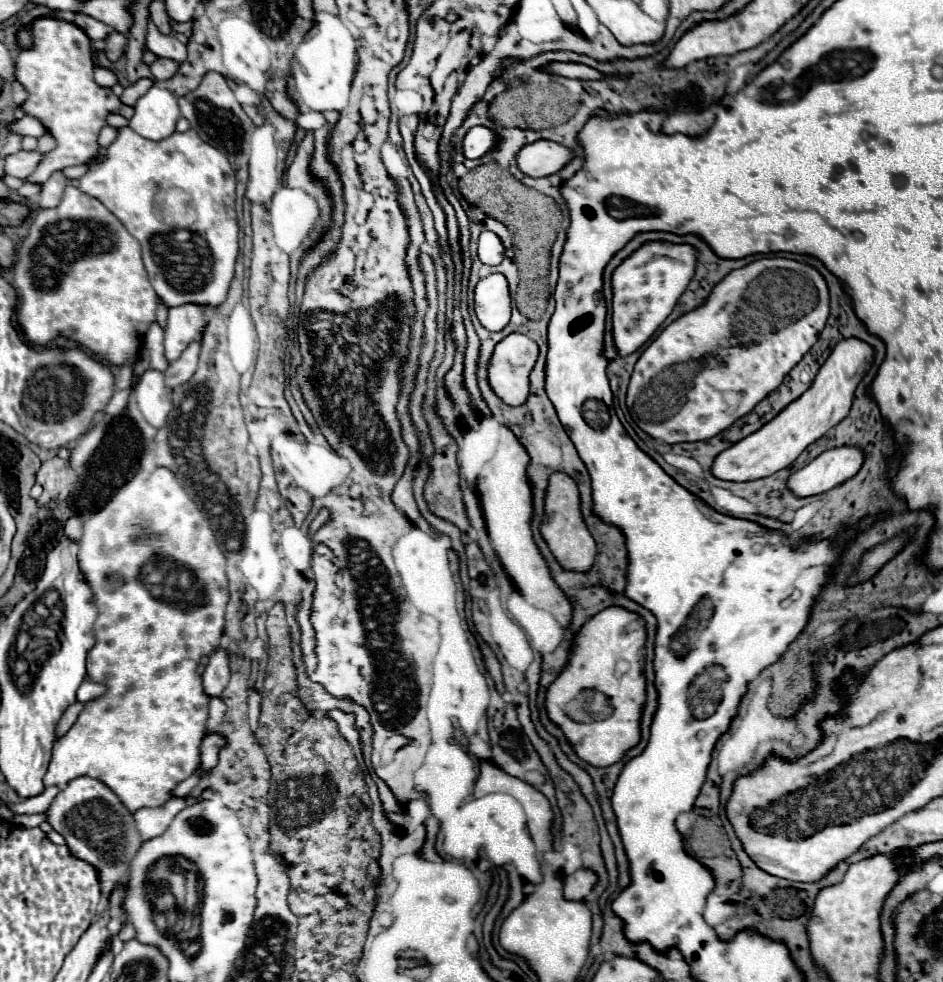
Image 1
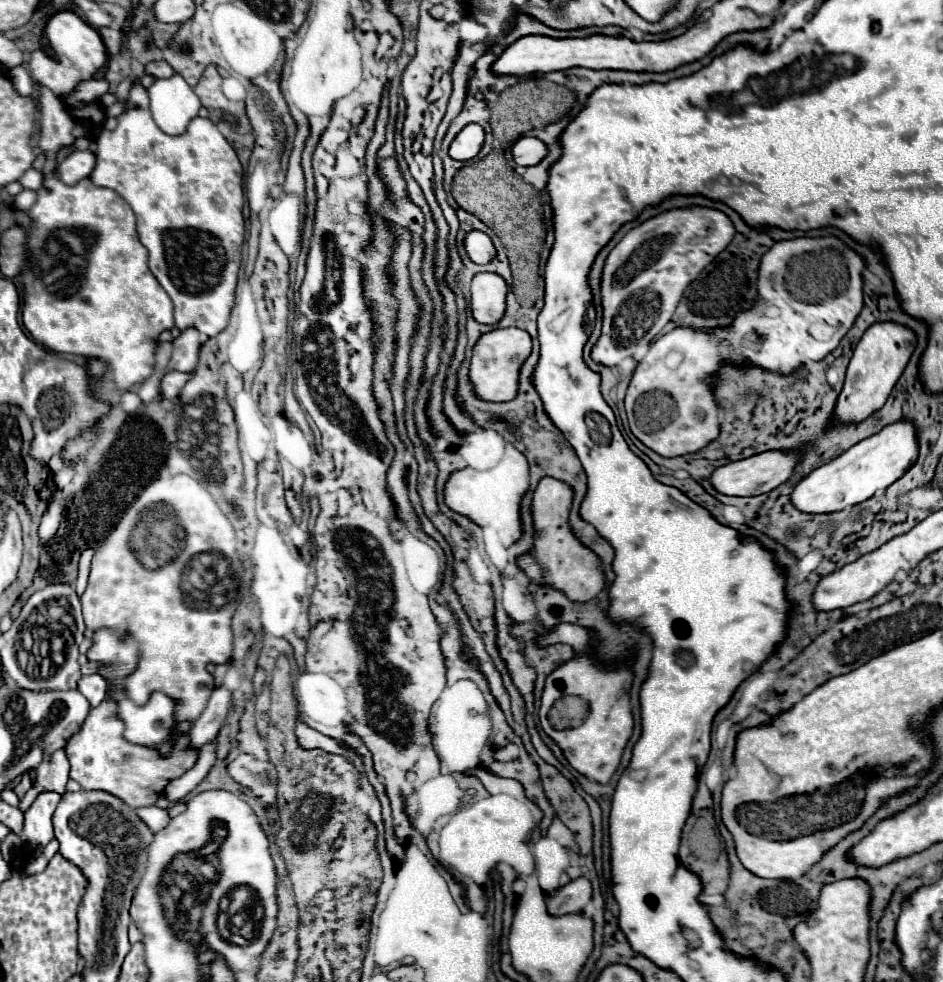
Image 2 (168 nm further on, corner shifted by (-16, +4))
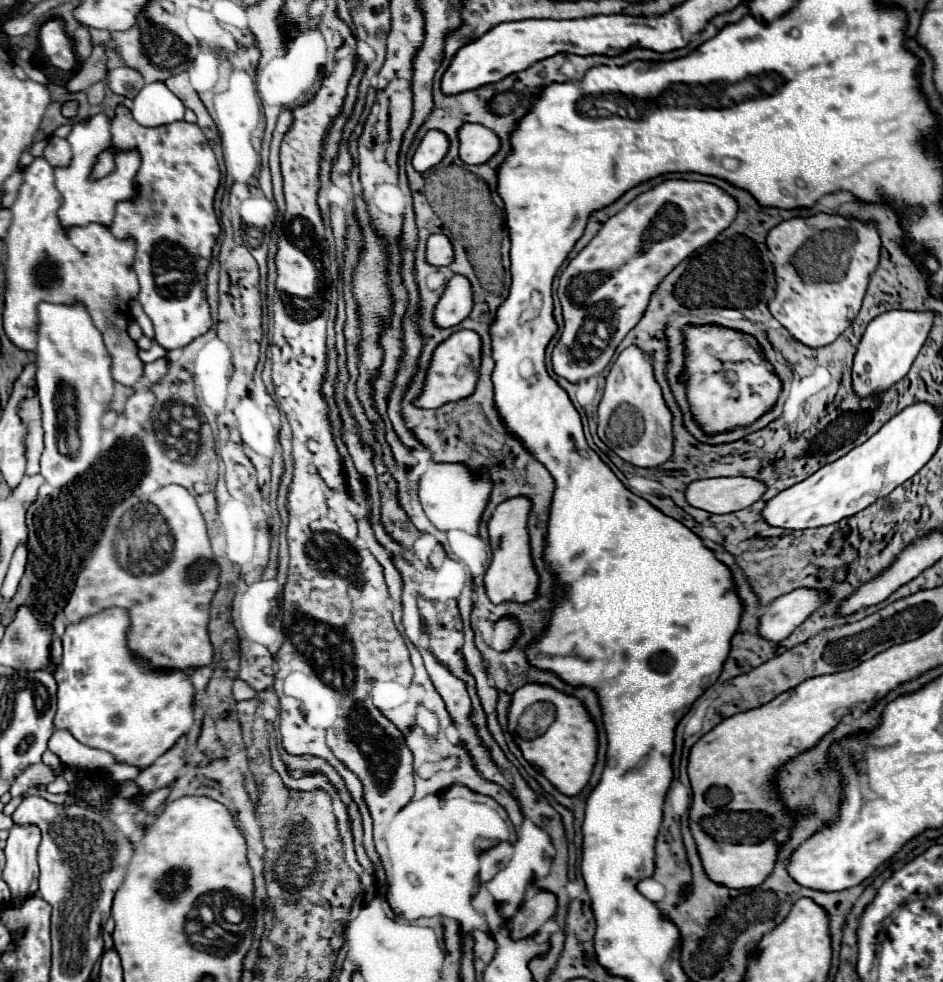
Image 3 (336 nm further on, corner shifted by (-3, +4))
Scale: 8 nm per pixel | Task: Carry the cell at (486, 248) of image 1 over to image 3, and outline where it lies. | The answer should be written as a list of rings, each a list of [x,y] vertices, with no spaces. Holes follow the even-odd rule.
[[[431,234],[425,246],[425,262],[431,266],[447,266],[453,260],[453,246],[445,234]]]

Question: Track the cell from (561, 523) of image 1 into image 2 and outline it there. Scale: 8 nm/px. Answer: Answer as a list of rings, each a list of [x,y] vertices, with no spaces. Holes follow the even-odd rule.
[[[542,478],[538,488],[534,490],[534,552],[518,560],[518,566],[534,580],[548,582],[554,588],[562,590],[570,600],[592,600],[606,586],[606,572],[600,556],[584,546],[580,538],[572,532],[570,526],[570,508],[572,508],[572,486],[560,482],[558,478]]]

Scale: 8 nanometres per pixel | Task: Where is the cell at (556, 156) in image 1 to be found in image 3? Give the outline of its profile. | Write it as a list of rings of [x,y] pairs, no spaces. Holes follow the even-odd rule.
[[[465,122],[457,130],[457,134],[459,134],[459,160],[463,164],[483,164],[499,148],[497,136],[481,124]]]

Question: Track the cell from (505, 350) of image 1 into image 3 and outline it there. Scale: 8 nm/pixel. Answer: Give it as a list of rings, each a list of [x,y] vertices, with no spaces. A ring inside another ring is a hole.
[[[471,330],[453,332],[447,340],[443,340],[431,356],[425,382],[423,382],[423,390],[413,400],[413,406],[439,408],[441,404],[455,402],[459,398],[467,398],[469,394],[473,394],[475,382],[477,382],[477,368],[479,368],[479,350],[481,350],[481,340]]]

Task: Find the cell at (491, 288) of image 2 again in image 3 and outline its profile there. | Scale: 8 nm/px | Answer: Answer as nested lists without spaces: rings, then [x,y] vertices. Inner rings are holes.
[[[457,274],[447,282],[445,292],[441,294],[441,298],[435,304],[433,324],[439,328],[457,326],[469,316],[471,306],[473,306],[471,284],[467,278]]]

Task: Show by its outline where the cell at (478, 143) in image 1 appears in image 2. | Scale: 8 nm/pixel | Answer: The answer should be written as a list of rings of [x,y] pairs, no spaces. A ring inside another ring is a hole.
[[[468,124],[452,142],[450,146],[450,156],[454,160],[472,160],[478,156],[478,152],[484,146],[486,132],[480,124]]]

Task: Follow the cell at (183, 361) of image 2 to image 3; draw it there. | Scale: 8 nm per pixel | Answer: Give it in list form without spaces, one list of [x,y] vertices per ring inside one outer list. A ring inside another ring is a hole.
[[[165,358],[155,360],[155,362],[151,362],[151,364],[145,364],[145,368],[143,368],[143,376],[145,376],[151,384],[157,384],[165,374],[167,374],[167,360],[165,360]]]

